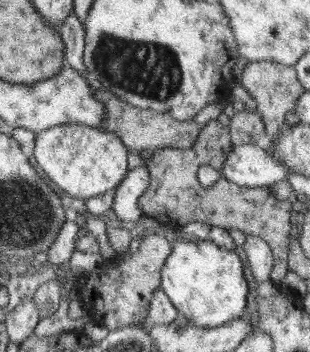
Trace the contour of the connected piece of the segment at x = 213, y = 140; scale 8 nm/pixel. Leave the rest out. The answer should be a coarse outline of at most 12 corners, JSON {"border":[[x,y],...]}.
{"border":[[212,120],[191,148],[144,159],[142,214],[180,229],[202,222],[265,239],[271,280],[287,275],[291,202],[225,177],[232,149]]}

